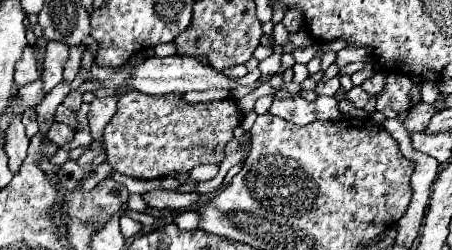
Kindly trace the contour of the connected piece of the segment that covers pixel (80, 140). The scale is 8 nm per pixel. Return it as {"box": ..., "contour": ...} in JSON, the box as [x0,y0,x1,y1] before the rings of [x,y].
{"box":[62,103,93,150],"contour":[[[83,103],[79,112],[77,113],[77,120],[79,122],[79,129],[76,131],[74,139],[62,146],[65,150],[72,150],[79,146],[88,146],[93,141],[90,134],[89,121],[87,115],[89,112],[89,104]]]}

